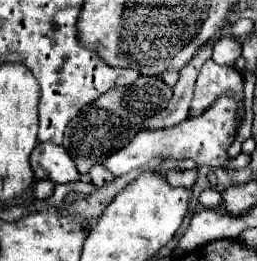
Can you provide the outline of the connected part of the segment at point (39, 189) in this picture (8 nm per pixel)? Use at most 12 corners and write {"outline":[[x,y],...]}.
{"outline":[[37,181],[33,185],[35,199],[49,199],[53,183]]}

